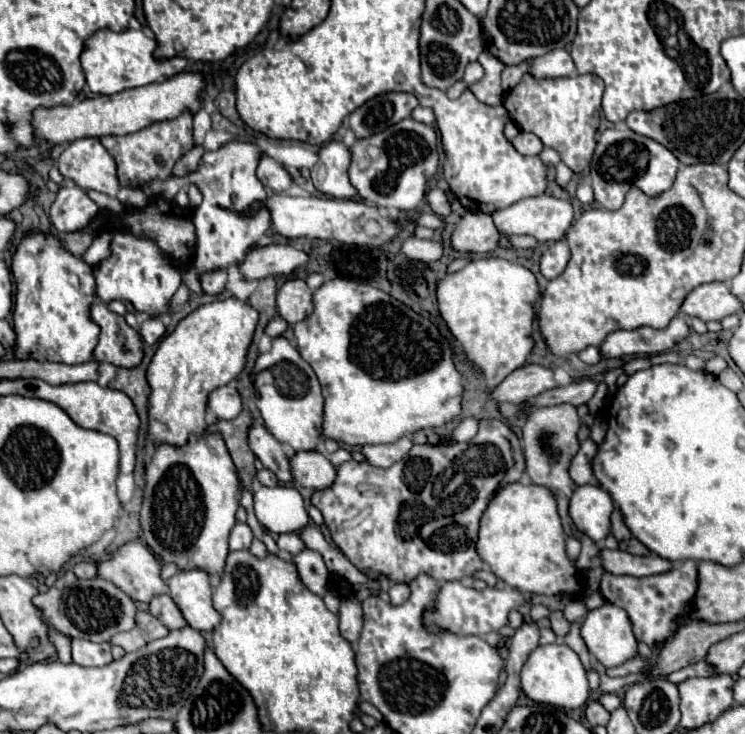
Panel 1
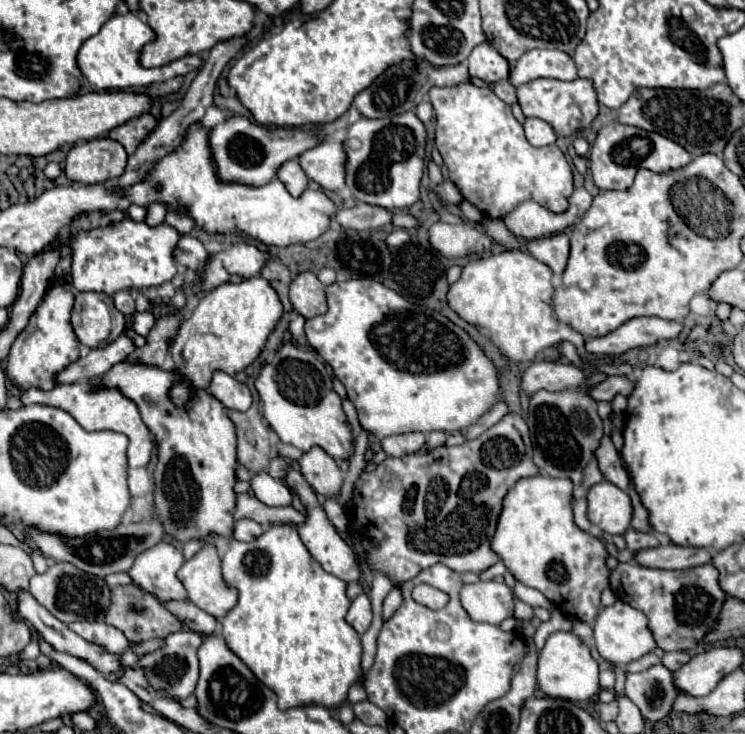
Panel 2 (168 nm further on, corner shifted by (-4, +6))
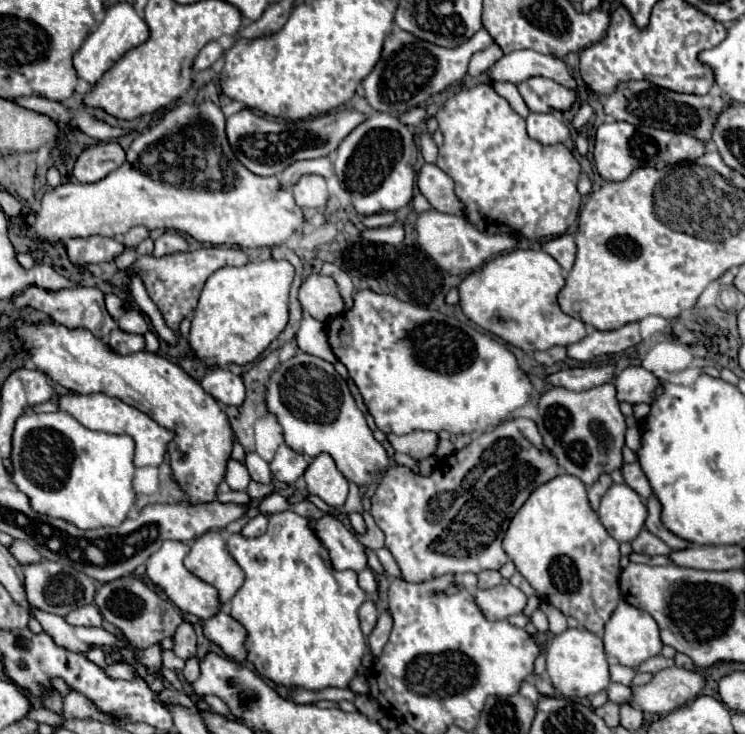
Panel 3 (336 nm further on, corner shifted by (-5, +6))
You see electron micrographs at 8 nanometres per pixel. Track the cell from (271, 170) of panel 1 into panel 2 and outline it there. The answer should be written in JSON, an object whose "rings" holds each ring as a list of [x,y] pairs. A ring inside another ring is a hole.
{"rings":[[[288,160],[284,162],[278,172],[276,172],[276,178],[286,186],[286,190],[292,194],[292,196],[300,196],[306,186],[308,186],[308,176],[302,172],[302,166],[296,162],[296,160]]]}

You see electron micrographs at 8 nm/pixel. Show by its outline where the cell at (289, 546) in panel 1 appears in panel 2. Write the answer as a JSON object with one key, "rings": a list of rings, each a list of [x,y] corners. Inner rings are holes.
{"rings":[[[290,468],[288,474],[286,474],[286,484],[302,498],[302,504],[307,509],[306,524],[298,526],[296,530],[298,530],[298,534],[300,534],[304,546],[308,548],[308,552],[314,556],[314,560],[318,560],[318,562],[322,564],[322,568],[324,568],[326,572],[334,574],[336,578],[344,580],[346,584],[356,582],[356,580],[360,578],[360,568],[358,568],[358,564],[356,564],[356,556],[354,556],[352,548],[338,536],[338,532],[334,530],[334,526],[328,522],[328,518],[326,518],[326,514],[324,514],[324,510],[322,510],[321,503],[316,500],[316,494],[314,494],[314,490],[310,488],[310,484],[306,484],[302,472],[300,472],[298,468]]]}

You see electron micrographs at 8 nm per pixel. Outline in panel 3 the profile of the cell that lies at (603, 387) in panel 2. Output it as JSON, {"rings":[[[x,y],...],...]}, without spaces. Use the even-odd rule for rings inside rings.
{"rings":[[[629,366],[617,376],[615,386],[621,402],[651,404],[655,402],[655,390],[661,386],[661,380],[653,372],[645,370],[643,366]]]}

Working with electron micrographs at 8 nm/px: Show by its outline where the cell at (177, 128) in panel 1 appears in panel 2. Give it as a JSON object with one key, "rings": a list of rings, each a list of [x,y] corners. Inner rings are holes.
{"rings":[[[144,114],[144,116],[140,116],[140,118],[128,120],[126,124],[122,124],[122,126],[118,126],[118,128],[110,130],[108,136],[110,136],[112,140],[120,142],[120,144],[126,148],[128,156],[130,156],[130,154],[134,154],[134,150],[138,148],[138,144],[140,144],[142,140],[146,140],[146,136],[148,136],[156,126],[158,126],[158,120],[156,120],[152,114]]]}

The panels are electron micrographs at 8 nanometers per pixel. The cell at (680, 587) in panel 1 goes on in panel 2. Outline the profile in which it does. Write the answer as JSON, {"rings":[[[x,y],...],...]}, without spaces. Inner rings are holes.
{"rings":[[[620,562],[610,574],[610,588],[622,602],[646,614],[652,636],[662,650],[696,646],[716,624],[720,606],[726,600],[726,594],[718,586],[718,570],[712,564],[686,570],[656,570],[638,566],[636,562]]]}

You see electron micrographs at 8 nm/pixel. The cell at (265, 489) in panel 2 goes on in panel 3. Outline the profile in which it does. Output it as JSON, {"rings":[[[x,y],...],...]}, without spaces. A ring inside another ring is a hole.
{"rings":[[[255,452],[245,454],[245,466],[247,466],[247,470],[249,470],[251,480],[261,482],[261,484],[269,484],[269,482],[271,482],[269,464],[267,464],[263,458],[259,458]]]}

